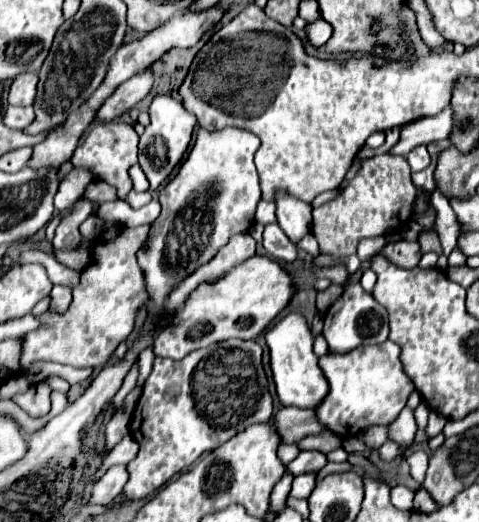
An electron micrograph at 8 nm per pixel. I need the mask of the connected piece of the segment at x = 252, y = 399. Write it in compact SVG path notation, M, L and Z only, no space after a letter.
M254 340L216 342L180 362L156 358L130 420L130 436L140 448L128 464L130 480L124 486L124 498L128 502L144 500L174 474L194 464L202 452L216 450L240 428L268 422L270 416L272 396L262 370L262 348Z

